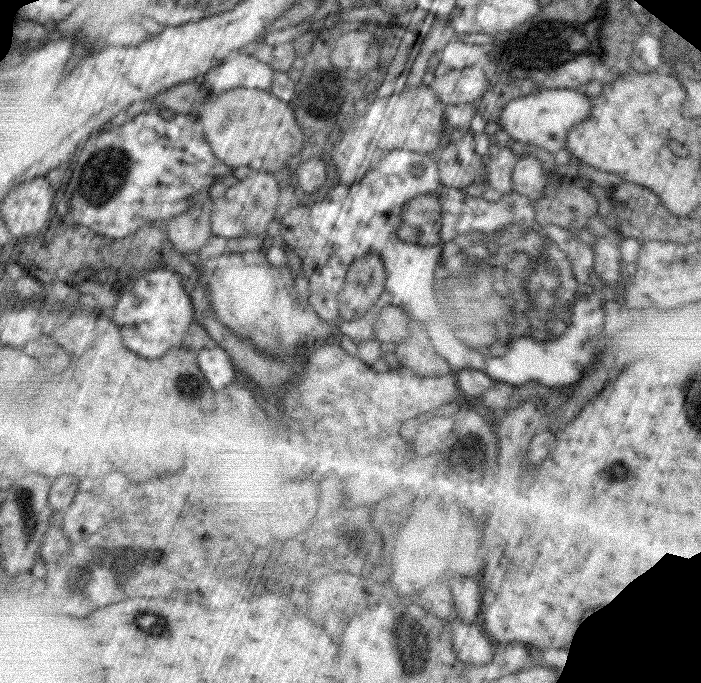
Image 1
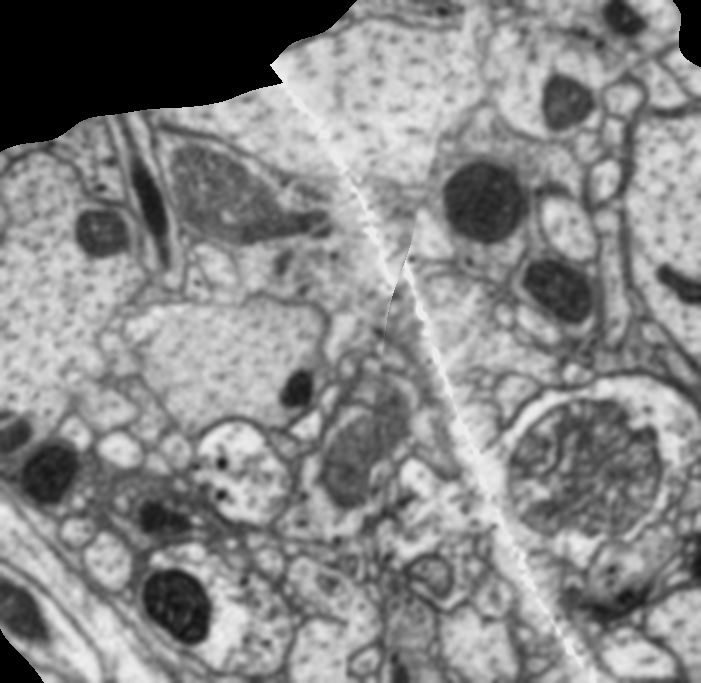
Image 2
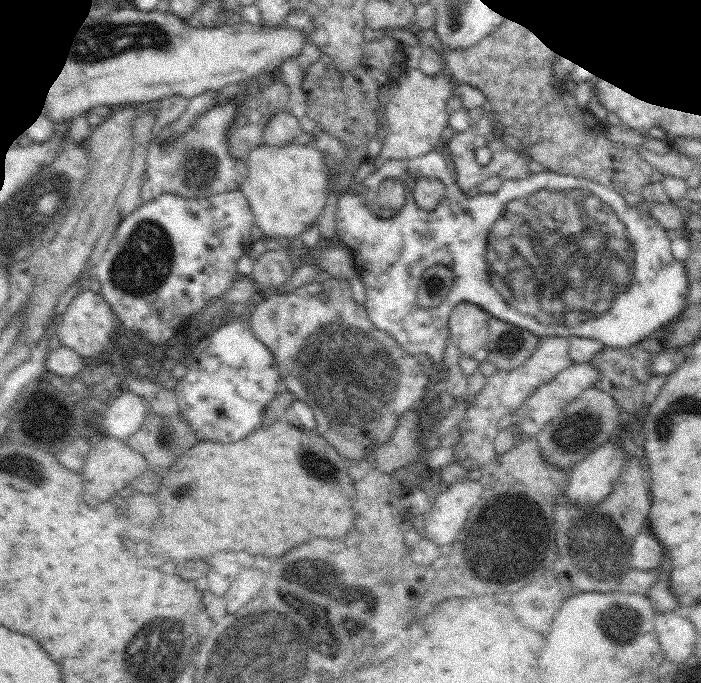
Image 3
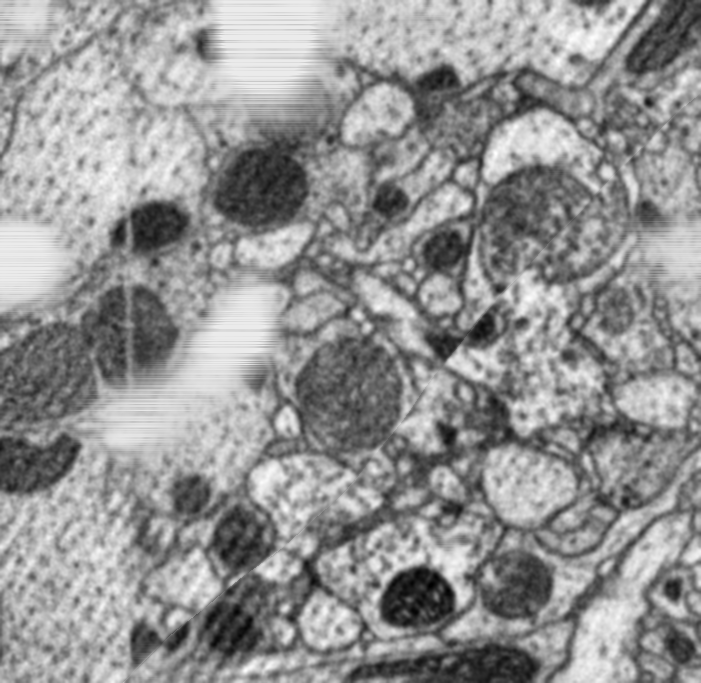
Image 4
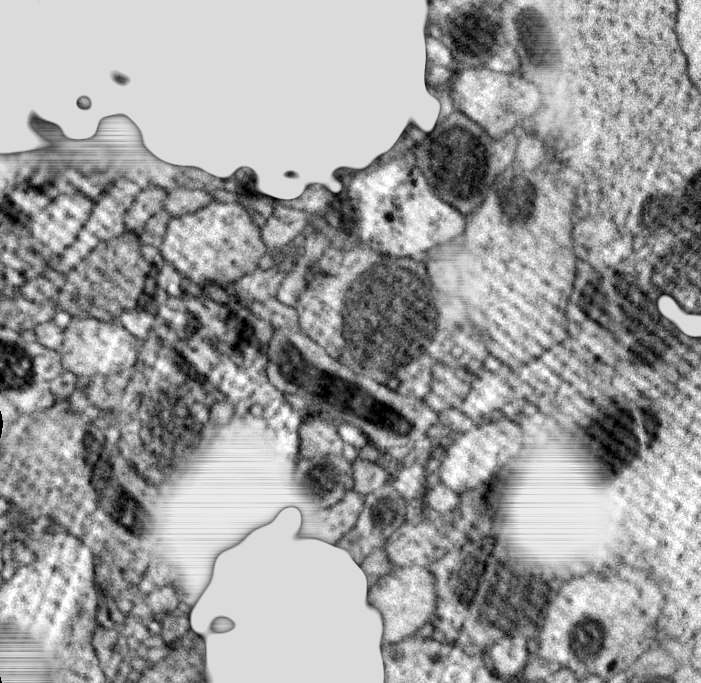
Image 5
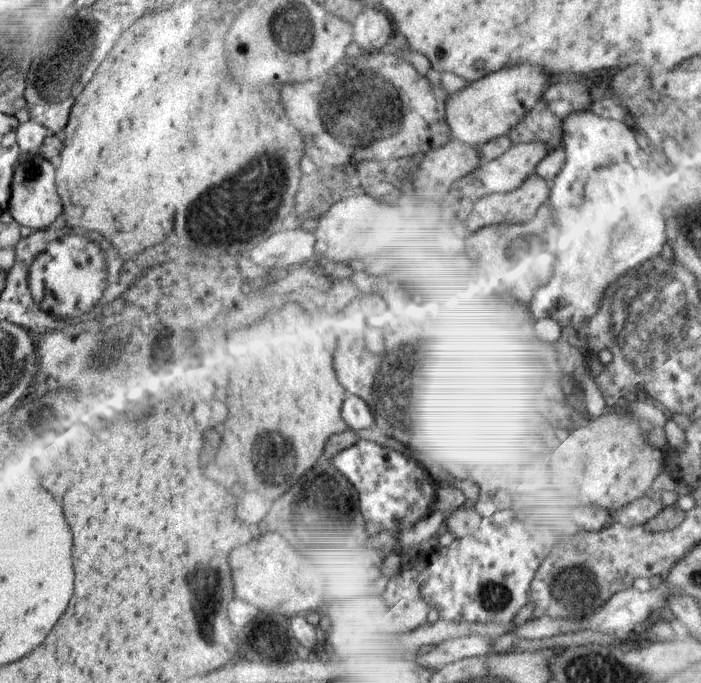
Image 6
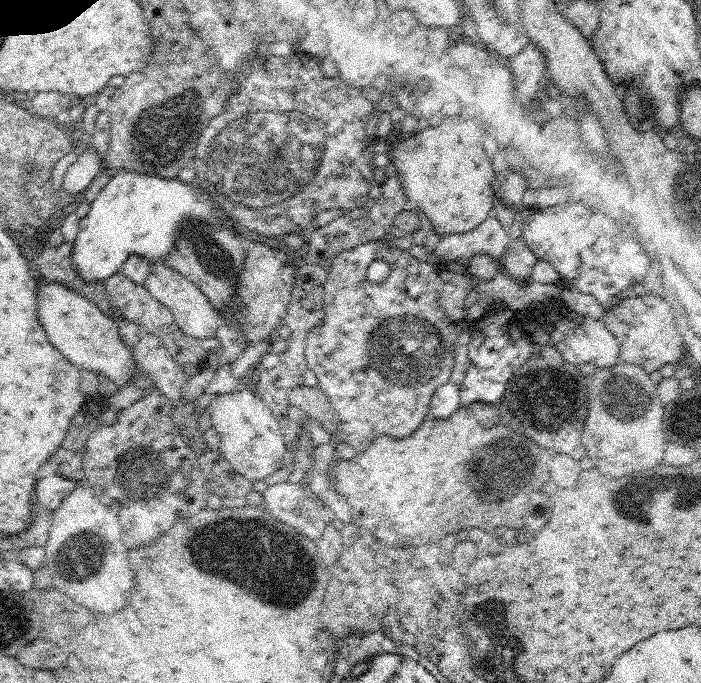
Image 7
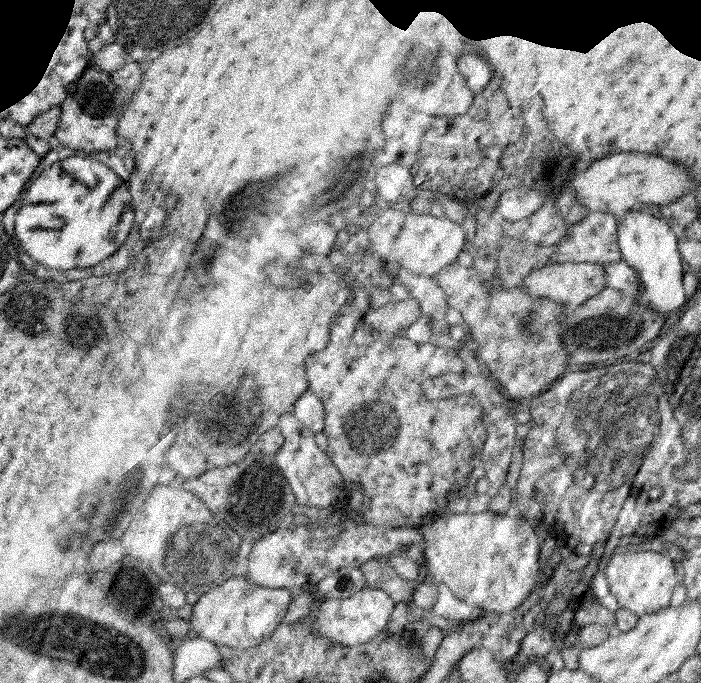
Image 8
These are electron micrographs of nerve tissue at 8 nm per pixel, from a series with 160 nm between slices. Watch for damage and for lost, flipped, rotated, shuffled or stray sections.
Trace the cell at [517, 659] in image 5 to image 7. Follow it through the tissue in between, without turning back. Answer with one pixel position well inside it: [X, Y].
[50, 490]

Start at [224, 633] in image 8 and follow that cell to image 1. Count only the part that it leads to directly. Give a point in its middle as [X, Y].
[27, 209]

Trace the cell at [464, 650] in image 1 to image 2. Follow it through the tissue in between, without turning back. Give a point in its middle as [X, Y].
[624, 99]

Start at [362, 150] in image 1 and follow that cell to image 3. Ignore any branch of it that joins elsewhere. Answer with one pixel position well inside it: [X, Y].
[416, 113]

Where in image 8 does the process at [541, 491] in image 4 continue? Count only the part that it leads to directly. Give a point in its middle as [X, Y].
[490, 561]

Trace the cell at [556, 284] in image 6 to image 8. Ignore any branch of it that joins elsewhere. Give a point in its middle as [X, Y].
[649, 245]

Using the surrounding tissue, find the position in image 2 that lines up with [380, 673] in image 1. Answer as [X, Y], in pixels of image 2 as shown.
[519, 72]

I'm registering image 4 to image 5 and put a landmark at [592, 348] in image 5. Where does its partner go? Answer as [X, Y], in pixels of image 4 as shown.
[158, 318]

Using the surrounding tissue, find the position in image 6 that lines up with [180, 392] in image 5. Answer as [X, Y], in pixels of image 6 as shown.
[633, 370]

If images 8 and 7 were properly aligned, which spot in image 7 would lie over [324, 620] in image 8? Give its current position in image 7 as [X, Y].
[586, 250]

